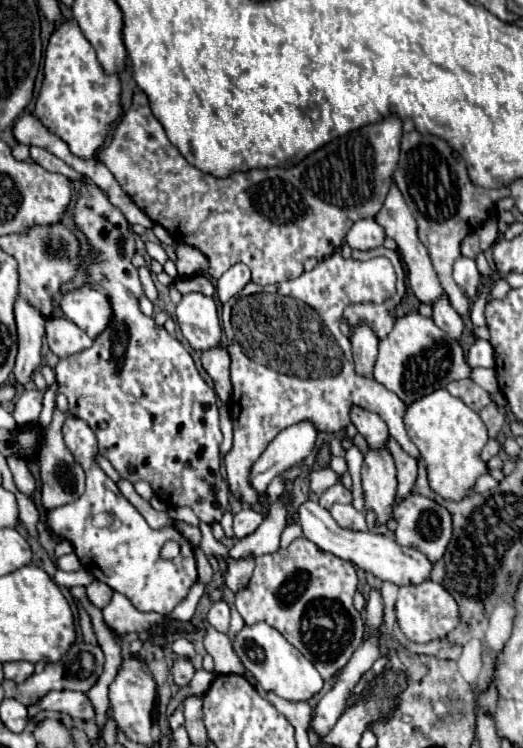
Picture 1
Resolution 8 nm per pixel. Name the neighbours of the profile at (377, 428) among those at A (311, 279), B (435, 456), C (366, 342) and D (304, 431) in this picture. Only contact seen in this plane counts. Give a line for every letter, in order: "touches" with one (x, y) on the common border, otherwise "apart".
A: touches (373, 413)
B: apart
C: apart
D: apart

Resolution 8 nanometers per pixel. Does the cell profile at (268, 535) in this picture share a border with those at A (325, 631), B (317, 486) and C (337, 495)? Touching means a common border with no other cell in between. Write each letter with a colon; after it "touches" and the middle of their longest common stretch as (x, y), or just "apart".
A: touches (267, 553)
B: apart
C: apart

